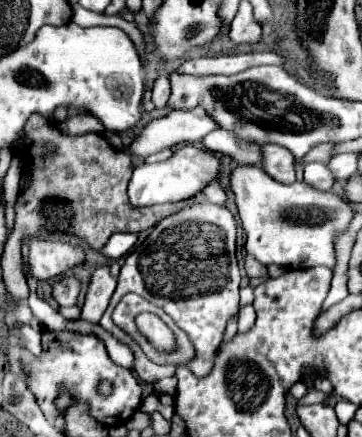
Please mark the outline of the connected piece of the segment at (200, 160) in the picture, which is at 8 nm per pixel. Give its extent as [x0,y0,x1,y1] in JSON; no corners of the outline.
[129,146,219,208]

